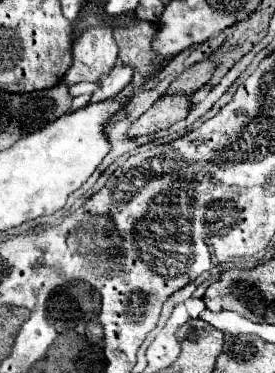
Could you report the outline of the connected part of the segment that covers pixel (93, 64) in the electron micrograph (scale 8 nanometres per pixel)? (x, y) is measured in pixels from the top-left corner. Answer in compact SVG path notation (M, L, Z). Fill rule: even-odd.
M108 25L86 29L74 43L74 63L64 75L64 83L74 85L80 81L98 81L108 73L118 59L118 45Z

